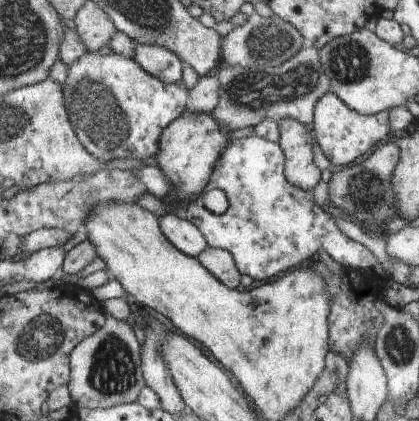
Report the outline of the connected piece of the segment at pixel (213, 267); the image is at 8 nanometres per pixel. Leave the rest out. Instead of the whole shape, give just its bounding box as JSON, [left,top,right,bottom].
[198,247,242,288]

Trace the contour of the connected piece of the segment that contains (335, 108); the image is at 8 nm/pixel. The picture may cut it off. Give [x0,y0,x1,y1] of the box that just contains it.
[314,93,390,166]

